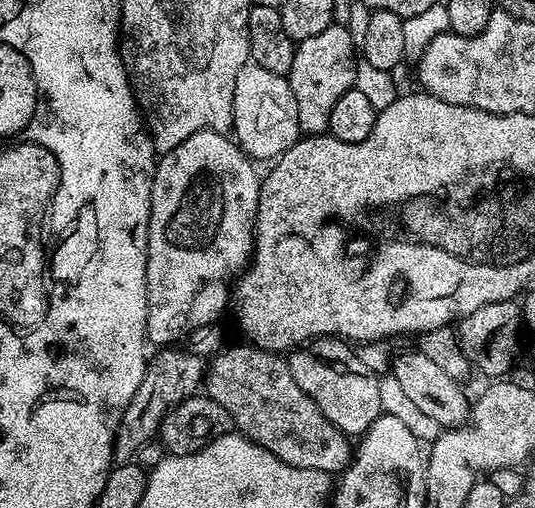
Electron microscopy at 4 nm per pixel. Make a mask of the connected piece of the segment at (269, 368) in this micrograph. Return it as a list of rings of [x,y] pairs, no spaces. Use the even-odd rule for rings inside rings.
[[[253,345],[227,346],[209,360],[204,391],[216,405],[224,405],[235,428],[280,461],[300,469],[341,473],[350,466],[352,439],[320,413],[316,401],[296,385],[287,360]]]

